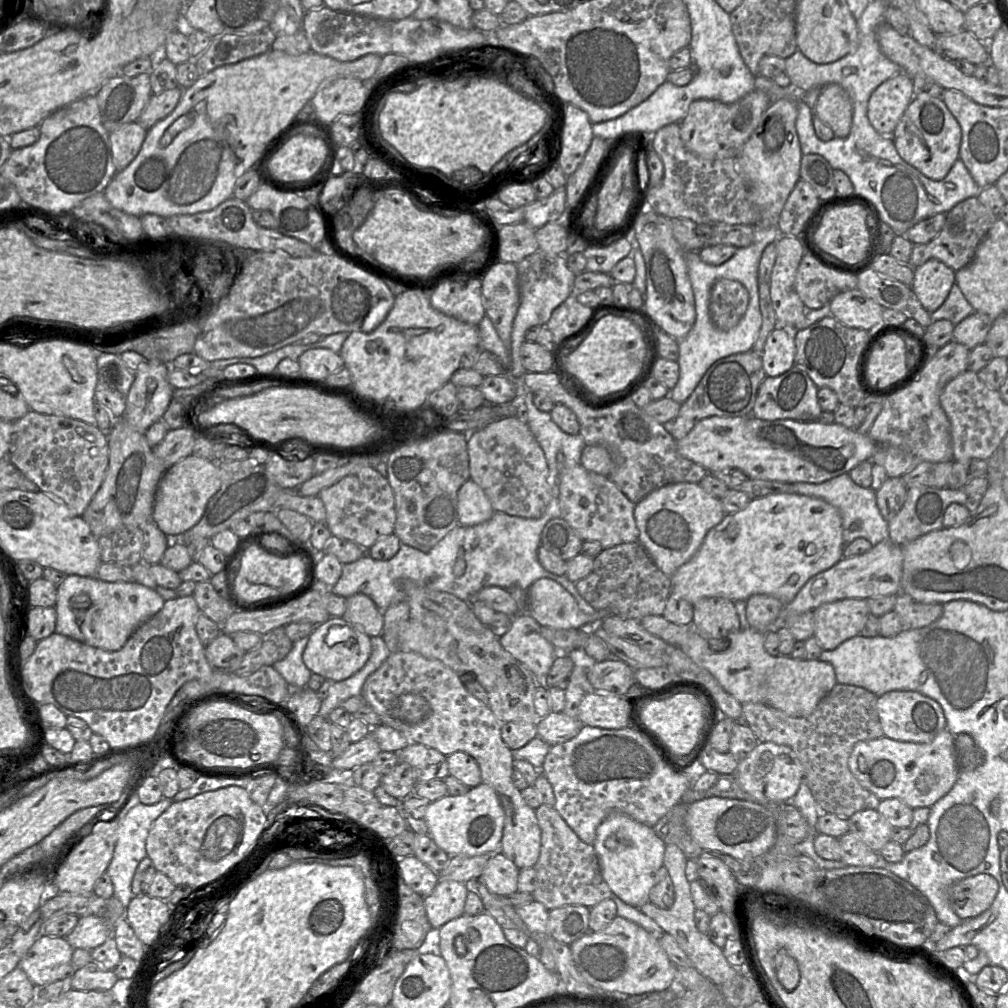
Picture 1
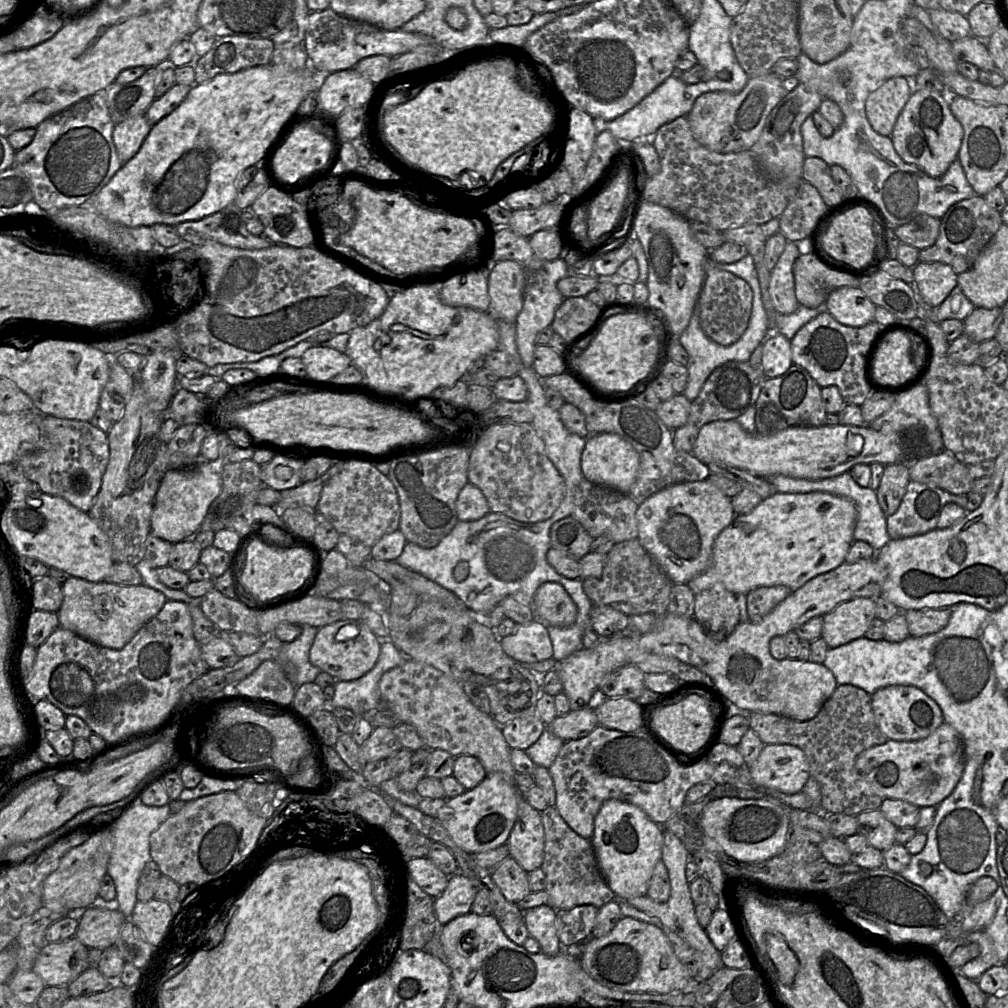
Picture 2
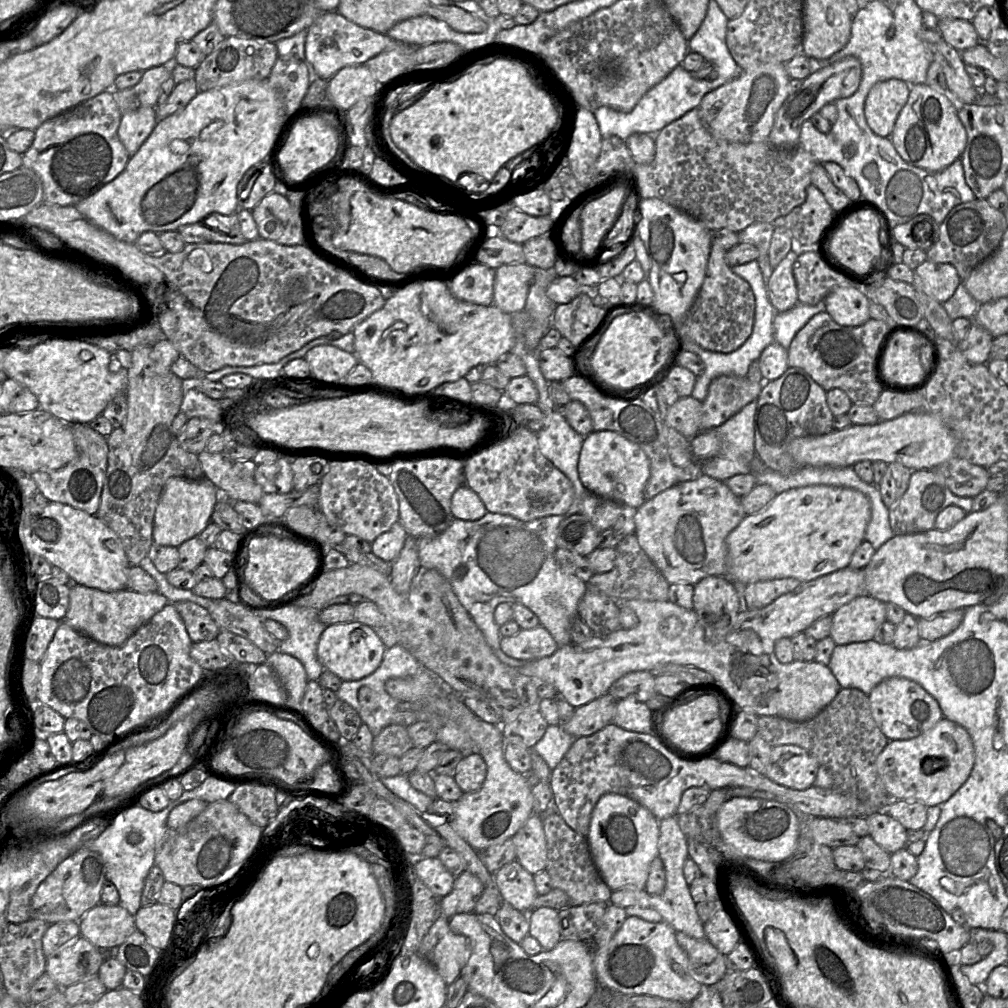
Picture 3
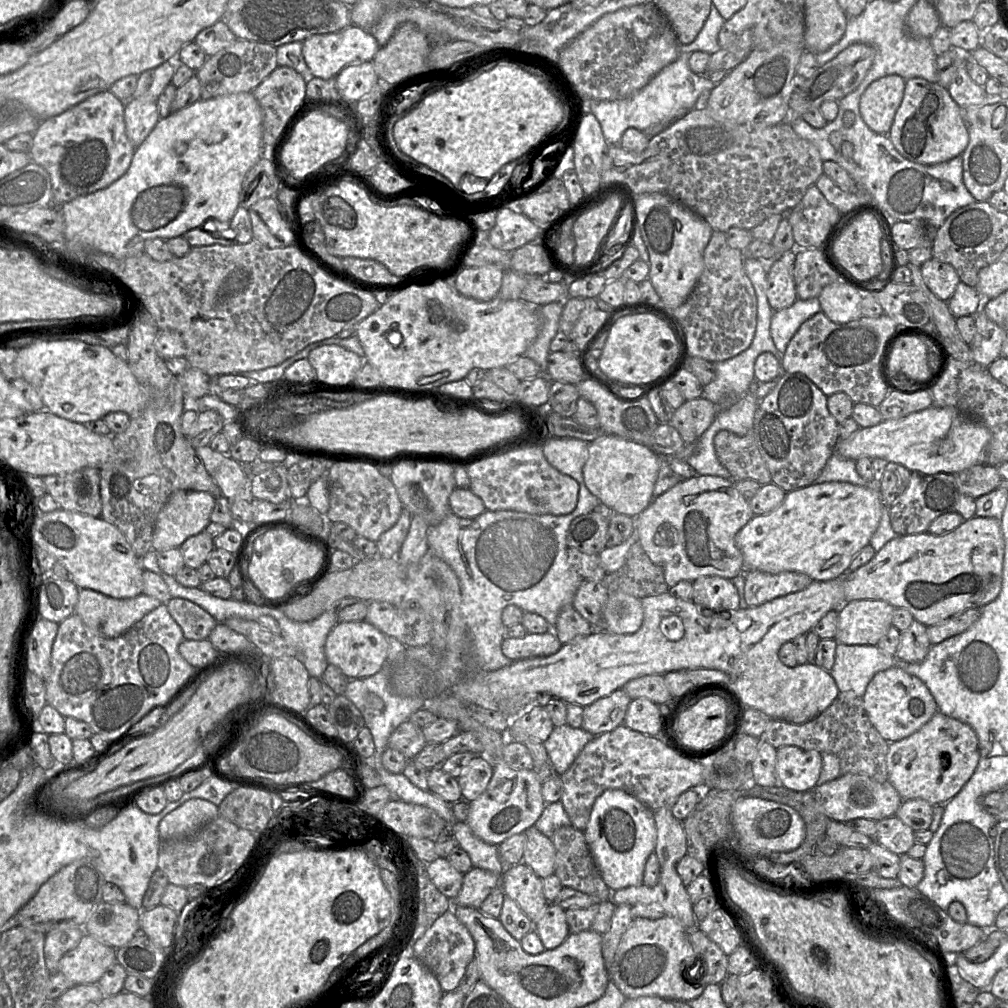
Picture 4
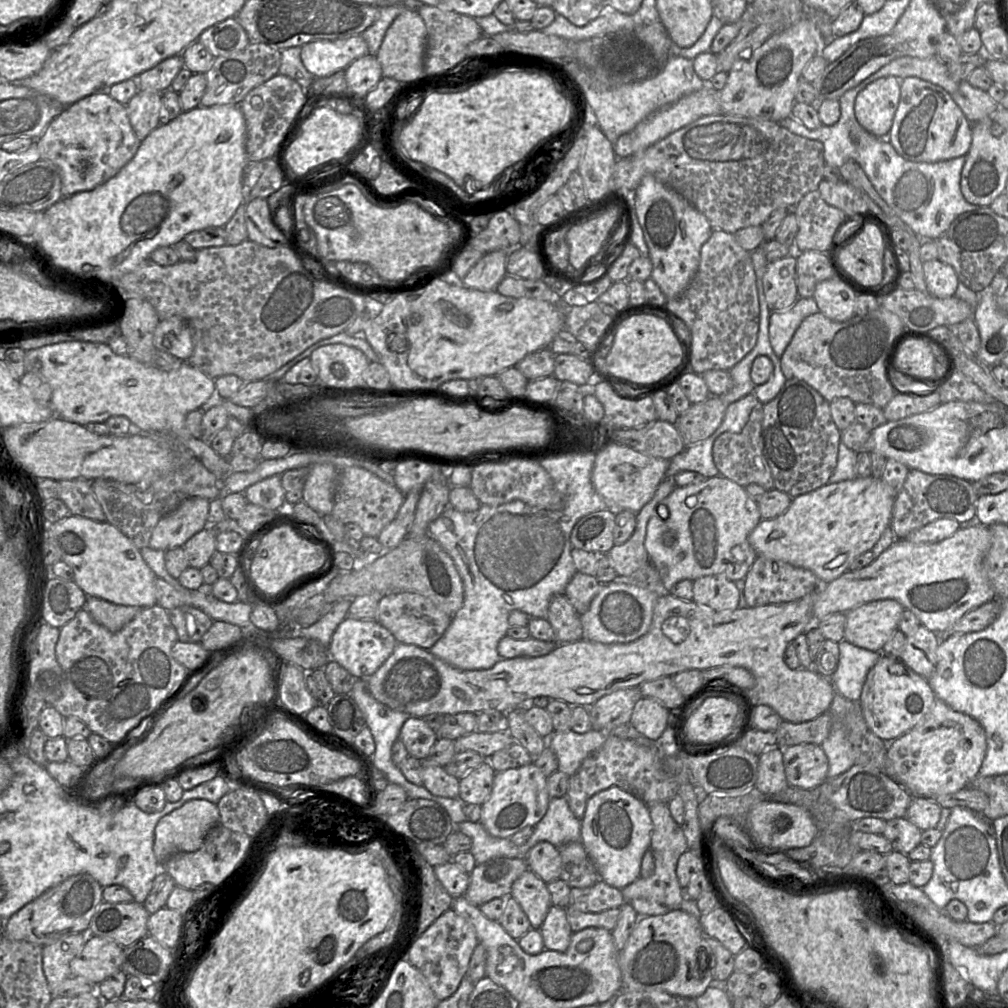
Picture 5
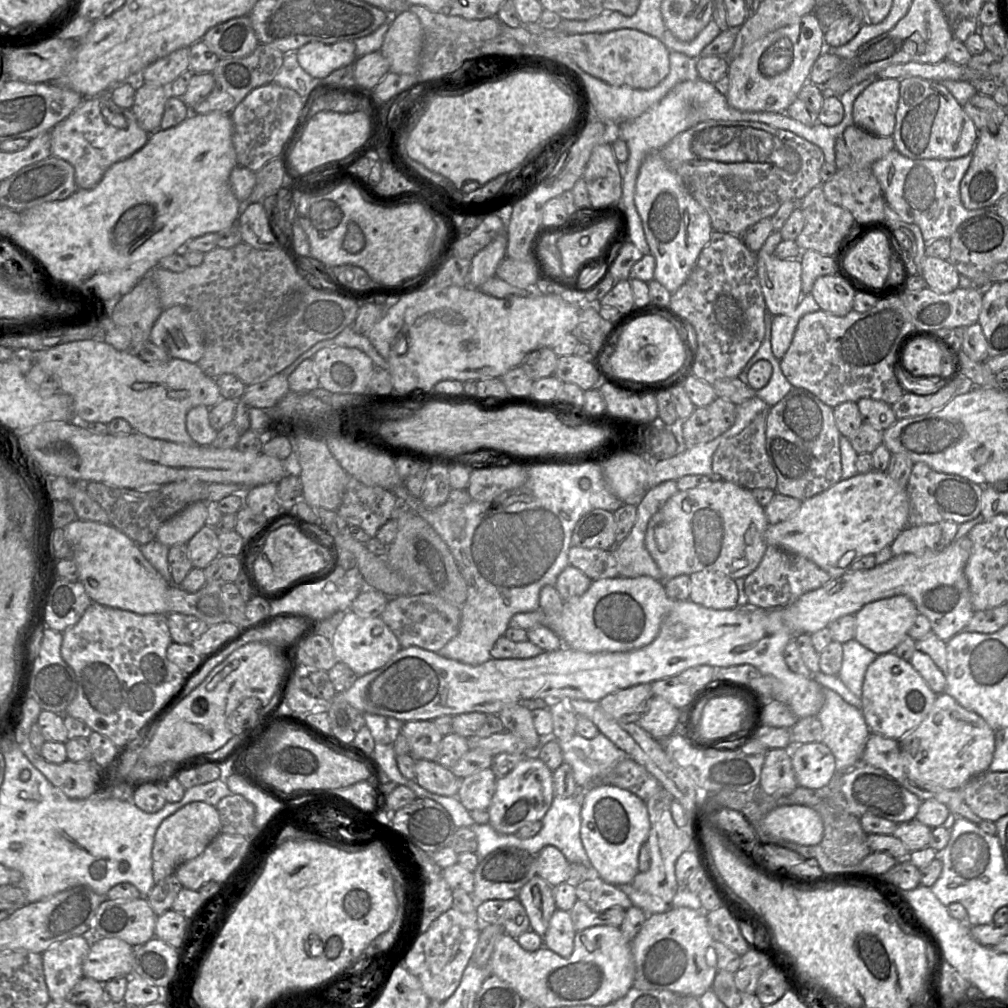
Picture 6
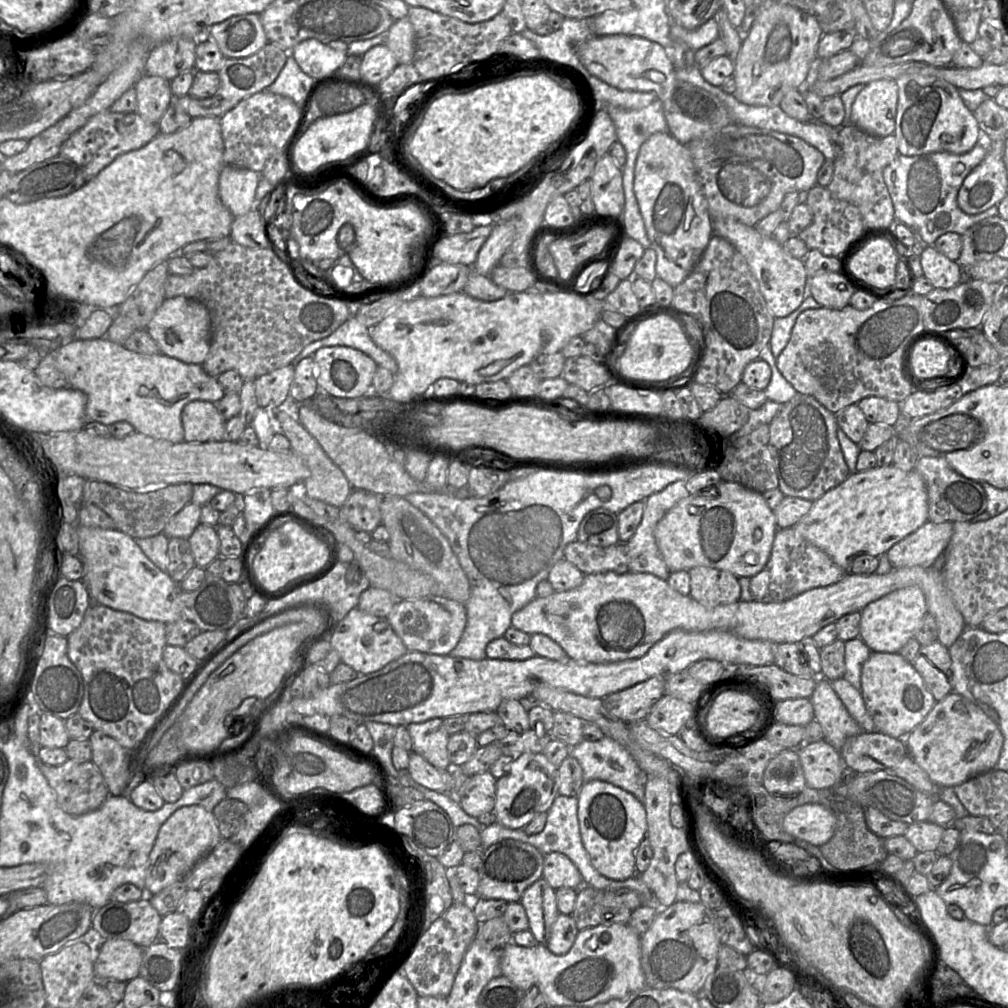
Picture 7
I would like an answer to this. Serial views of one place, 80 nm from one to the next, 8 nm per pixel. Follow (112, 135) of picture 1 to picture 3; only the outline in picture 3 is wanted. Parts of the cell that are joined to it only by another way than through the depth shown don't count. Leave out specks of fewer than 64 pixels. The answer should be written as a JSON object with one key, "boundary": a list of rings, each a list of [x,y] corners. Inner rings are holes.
{"boundary":[[[145,106],[122,114],[118,138],[129,156],[134,155],[157,123],[156,107]]]}

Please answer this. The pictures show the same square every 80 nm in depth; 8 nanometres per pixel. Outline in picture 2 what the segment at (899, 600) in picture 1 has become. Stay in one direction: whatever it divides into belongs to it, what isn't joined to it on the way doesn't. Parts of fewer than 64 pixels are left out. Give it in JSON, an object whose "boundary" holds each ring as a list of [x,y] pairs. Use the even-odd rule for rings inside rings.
{"boundary":[[[951,608],[901,611],[906,618],[909,635],[923,637],[942,630],[948,624]]]}

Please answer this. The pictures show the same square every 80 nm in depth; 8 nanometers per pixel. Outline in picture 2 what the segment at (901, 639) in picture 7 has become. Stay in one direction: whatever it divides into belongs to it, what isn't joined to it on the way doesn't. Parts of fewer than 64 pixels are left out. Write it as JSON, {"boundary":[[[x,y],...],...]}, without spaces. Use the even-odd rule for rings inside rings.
{"boundary":[[[855,598],[838,605],[823,616],[821,638],[831,649],[864,637],[873,619],[876,605],[873,598]]]}

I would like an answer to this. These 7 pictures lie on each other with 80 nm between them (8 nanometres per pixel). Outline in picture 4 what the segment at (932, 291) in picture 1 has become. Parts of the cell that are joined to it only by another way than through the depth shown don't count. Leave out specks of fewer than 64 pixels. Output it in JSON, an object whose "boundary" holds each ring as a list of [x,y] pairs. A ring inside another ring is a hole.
{"boundary":[[[935,258],[926,261],[920,268],[929,290],[940,300],[948,301],[960,282],[956,269],[951,264]]]}

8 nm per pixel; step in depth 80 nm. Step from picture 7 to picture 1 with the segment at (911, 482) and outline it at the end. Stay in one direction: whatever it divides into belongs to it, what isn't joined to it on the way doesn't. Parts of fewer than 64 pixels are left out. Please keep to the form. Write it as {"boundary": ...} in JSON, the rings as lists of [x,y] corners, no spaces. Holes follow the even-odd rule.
{"boundary":[[[796,493],[770,494],[764,497],[754,498],[751,499],[749,504],[743,510],[733,514],[726,514],[719,524],[708,531],[701,546],[694,556],[689,561],[681,565],[670,577],[671,593],[687,600],[692,605],[704,597],[723,597],[732,601],[746,601],[754,594],[770,595],[786,604],[795,598],[799,590],[810,578],[838,563],[843,558],[844,548],[841,515],[837,508],[823,499]]]}

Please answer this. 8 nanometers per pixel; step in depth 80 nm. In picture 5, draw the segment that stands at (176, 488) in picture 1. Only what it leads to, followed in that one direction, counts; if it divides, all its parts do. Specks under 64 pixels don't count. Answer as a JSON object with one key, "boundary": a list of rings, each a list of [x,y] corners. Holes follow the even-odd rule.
{"boundary":[[[191,497],[169,514],[163,516],[155,526],[149,547],[167,551],[181,548],[193,535],[207,526],[210,500]]]}

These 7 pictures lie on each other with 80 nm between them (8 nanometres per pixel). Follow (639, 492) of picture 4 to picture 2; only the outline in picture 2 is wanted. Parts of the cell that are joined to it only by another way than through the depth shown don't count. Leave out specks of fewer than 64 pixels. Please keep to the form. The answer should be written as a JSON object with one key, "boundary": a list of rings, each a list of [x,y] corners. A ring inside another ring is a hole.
{"boundary":[[[617,434],[589,435],[581,455],[581,468],[584,477],[590,482],[628,493],[639,470],[639,454],[629,442]]]}

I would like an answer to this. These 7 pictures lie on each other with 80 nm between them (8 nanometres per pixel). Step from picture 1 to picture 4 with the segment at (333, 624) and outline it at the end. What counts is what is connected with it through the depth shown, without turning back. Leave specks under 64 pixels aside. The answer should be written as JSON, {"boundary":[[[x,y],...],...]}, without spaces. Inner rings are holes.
{"boundary":[[[368,621],[338,622],[328,634],[325,655],[328,663],[340,668],[350,679],[376,674],[387,662],[388,637]]]}

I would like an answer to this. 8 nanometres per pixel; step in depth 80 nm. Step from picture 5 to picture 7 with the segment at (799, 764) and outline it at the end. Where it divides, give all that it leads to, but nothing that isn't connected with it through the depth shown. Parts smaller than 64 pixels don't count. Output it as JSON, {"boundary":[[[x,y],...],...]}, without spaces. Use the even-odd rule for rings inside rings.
{"boundary":[[[826,740],[791,749],[796,750],[800,758],[807,787],[829,788],[840,779],[845,768],[843,758]]]}

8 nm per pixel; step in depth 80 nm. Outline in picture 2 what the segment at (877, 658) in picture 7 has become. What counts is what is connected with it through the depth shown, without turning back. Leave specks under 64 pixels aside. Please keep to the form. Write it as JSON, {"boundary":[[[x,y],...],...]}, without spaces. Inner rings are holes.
{"boundary":[[[892,685],[871,695],[875,719],[888,740],[917,741],[931,735],[944,722],[940,706],[924,691],[914,686]]]}

